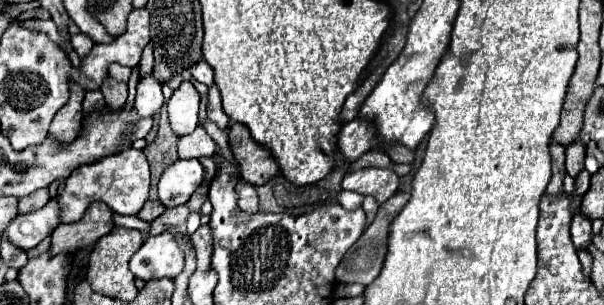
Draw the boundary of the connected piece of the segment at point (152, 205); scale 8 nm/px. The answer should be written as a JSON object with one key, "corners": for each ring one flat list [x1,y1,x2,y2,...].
{"corners":[[146,202,144,206,142,206,142,210,136,214,140,220,146,220,146,222,152,222,154,218,158,218,160,214,164,212,164,206,160,204,160,202]]}

